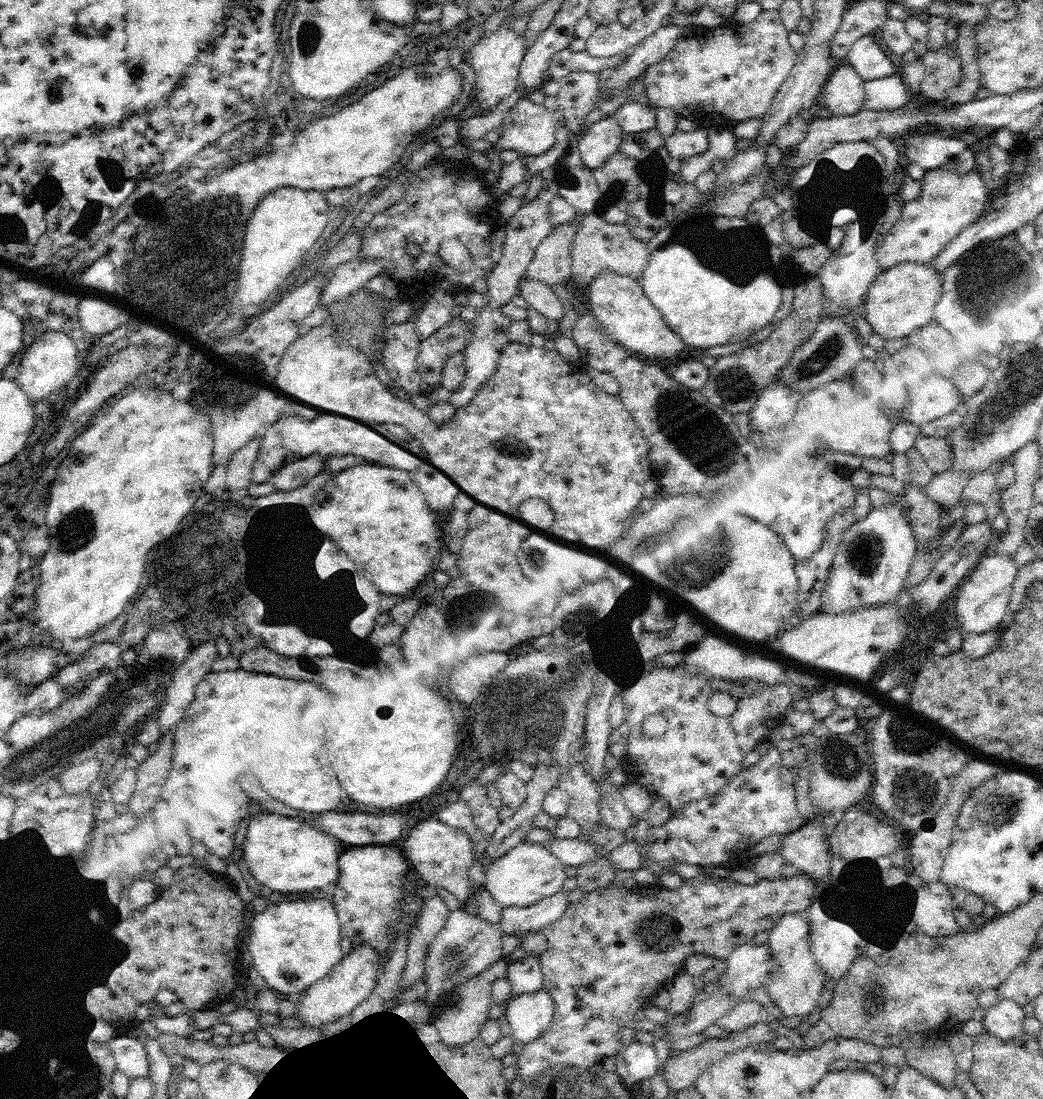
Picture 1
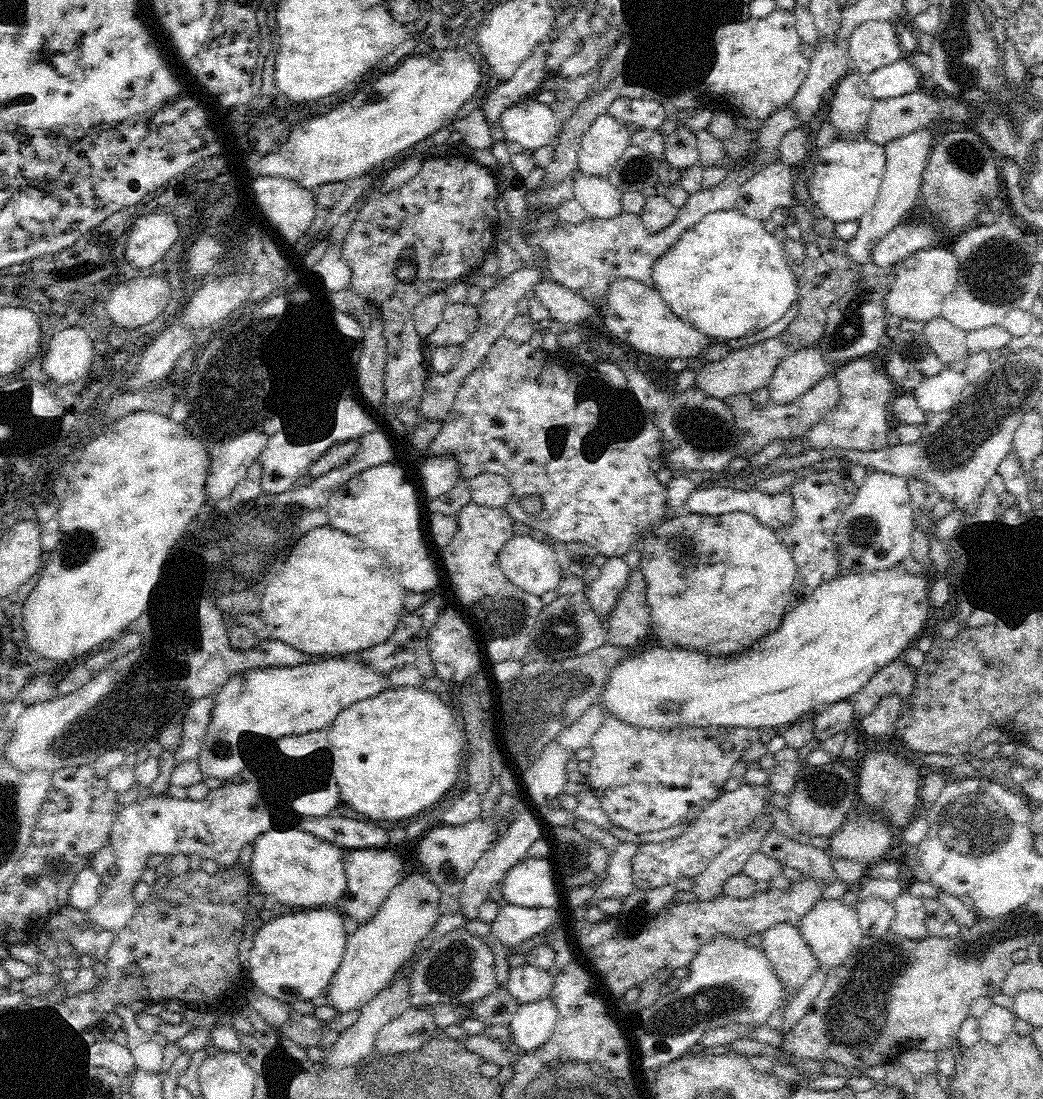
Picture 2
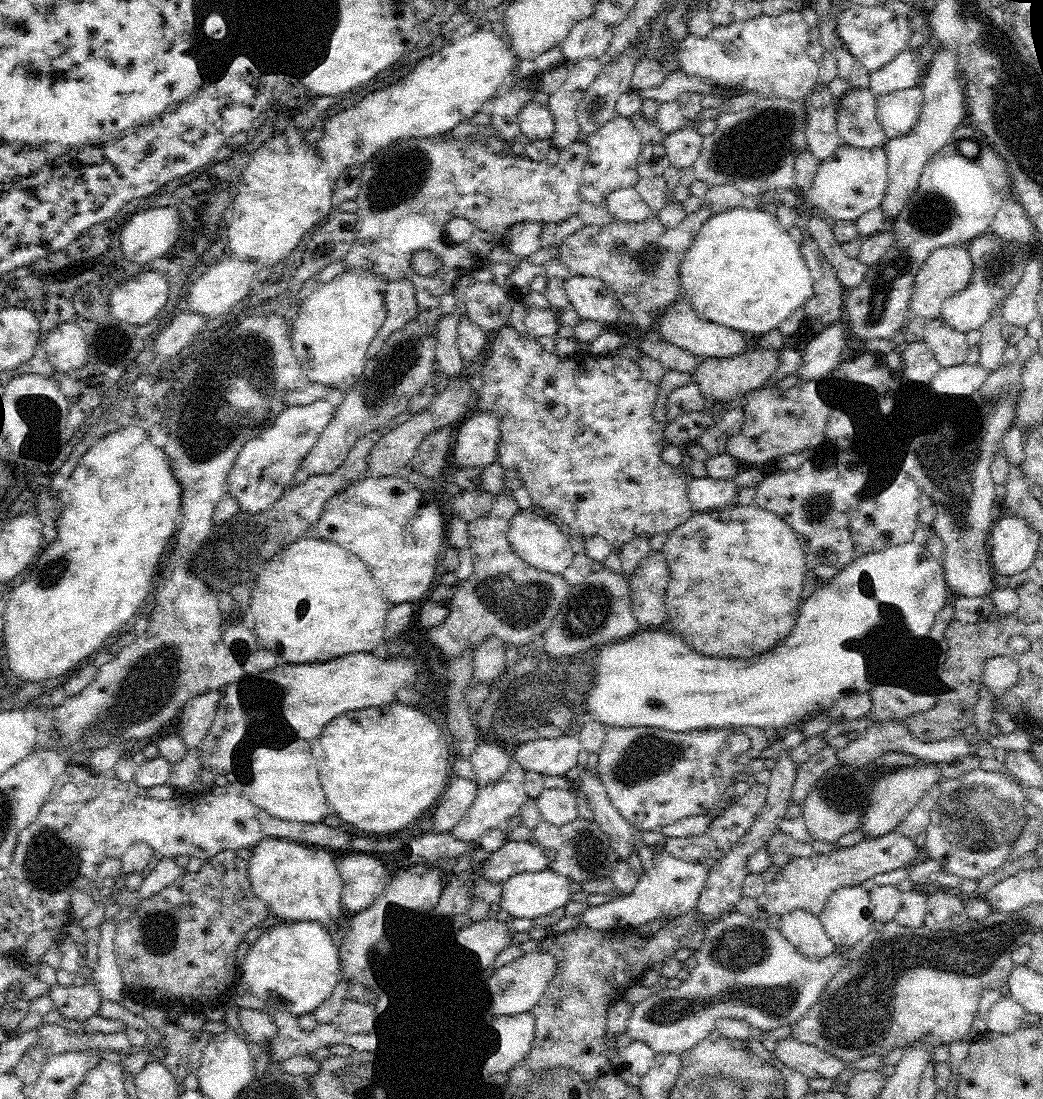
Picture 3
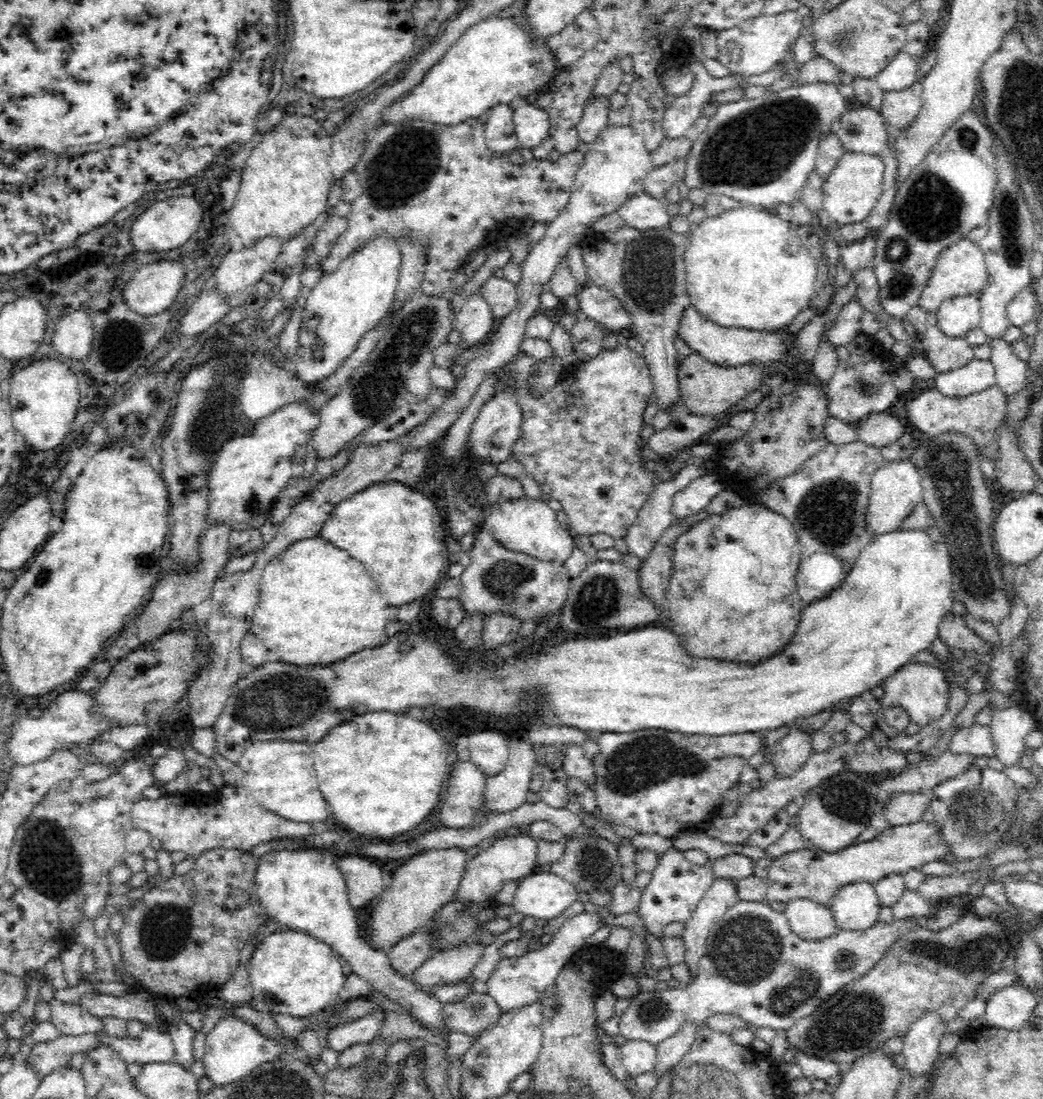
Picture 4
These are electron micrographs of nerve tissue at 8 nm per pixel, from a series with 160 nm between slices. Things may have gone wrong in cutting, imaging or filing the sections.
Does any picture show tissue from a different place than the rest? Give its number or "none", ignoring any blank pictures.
none

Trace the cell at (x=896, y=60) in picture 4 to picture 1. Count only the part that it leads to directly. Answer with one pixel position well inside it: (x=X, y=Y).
(x=889, y=93)

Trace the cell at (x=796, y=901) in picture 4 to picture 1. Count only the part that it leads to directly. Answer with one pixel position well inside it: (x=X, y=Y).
(x=796, y=992)

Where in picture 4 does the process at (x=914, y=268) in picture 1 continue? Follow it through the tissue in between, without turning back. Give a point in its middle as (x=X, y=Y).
(x=961, y=270)

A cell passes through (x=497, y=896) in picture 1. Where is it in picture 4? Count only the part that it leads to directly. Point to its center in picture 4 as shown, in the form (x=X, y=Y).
(x=542, y=895)

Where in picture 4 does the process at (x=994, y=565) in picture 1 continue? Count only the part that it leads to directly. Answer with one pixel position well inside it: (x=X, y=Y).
(x=1022, y=530)

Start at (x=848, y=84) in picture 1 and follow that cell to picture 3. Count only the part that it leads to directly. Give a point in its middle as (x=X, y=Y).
(x=856, y=121)

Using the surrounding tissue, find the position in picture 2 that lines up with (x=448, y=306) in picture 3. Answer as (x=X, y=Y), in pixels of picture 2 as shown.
(x=430, y=314)

